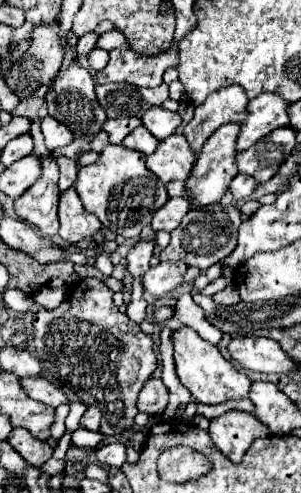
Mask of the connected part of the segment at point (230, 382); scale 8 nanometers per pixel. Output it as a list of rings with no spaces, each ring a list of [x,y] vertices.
[[[181,328],[173,332],[171,340],[175,342],[175,364],[177,364],[177,376],[181,384],[195,396],[201,404],[221,404],[227,400],[241,400],[249,398],[253,380],[247,378],[241,370],[237,370],[229,360],[225,360],[217,346],[205,342],[195,330]]]

